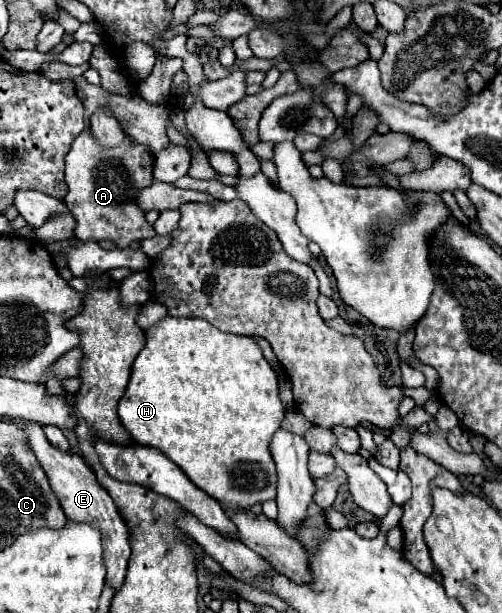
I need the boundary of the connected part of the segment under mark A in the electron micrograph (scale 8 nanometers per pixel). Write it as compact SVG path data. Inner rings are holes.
M85 127L65 155L65 179L69 185L65 205L75 215L73 235L85 243L109 239L119 249L129 247L133 241L153 237L157 233L155 227L147 223L145 211L135 203L135 195L153 183L153 161L151 147L137 143L127 133L119 147L99 147L91 135L91 127Z

